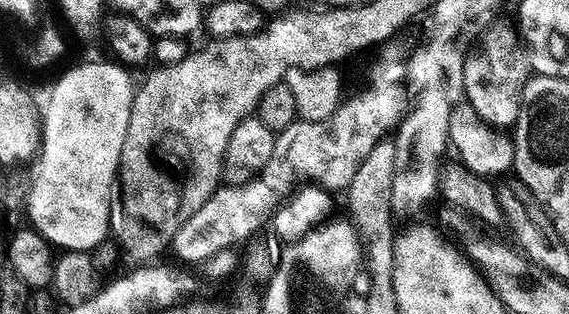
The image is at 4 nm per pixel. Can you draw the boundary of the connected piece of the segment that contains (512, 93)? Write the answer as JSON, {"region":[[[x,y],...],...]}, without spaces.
{"region":[[[495,21],[482,32],[483,40],[475,52],[468,54],[463,61],[461,86],[471,108],[488,127],[510,128],[519,115],[519,96],[523,84],[529,78],[529,64],[525,58],[524,48],[516,32],[507,23]]]}

